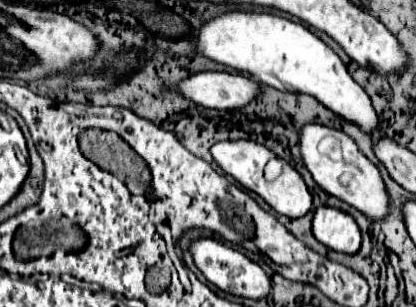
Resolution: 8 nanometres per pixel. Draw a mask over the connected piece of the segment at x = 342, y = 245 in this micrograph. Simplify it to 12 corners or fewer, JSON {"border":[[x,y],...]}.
{"border":[[319,207],[313,235],[325,247],[353,255],[361,231],[351,215]]}

